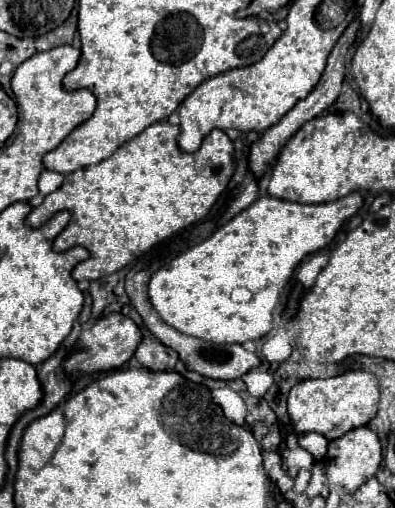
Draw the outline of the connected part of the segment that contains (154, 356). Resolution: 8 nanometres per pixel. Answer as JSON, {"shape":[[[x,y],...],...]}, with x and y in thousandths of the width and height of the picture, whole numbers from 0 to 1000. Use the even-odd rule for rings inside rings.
{"shape":[[[367,663],[357,671],[342,703],[352,707],[357,719],[367,719],[377,726],[438,726],[453,711],[453,699],[438,687],[423,687],[423,679],[403,675],[382,663]]]}

